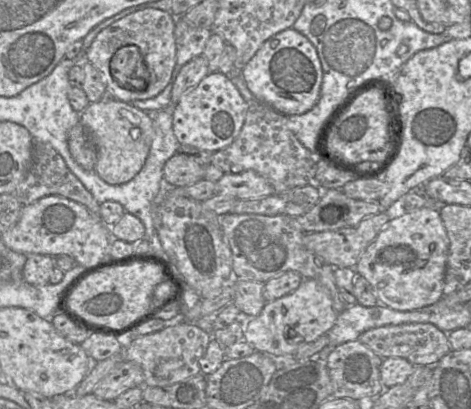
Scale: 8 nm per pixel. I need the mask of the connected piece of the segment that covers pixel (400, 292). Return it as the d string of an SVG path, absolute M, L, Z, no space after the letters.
M427 205L391 219L361 255L355 271L371 285L378 299L396 311L416 311L443 296L449 238L438 208Z

